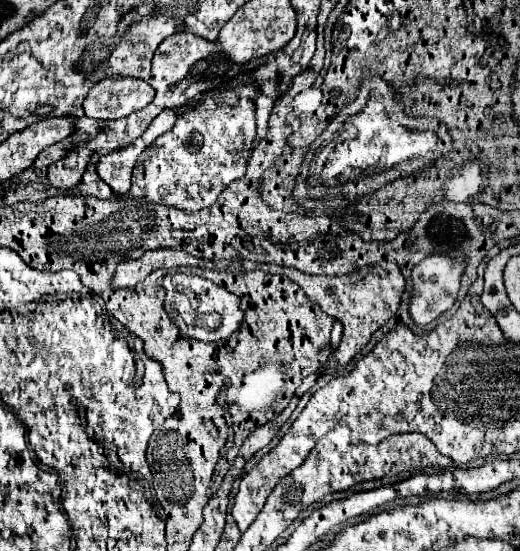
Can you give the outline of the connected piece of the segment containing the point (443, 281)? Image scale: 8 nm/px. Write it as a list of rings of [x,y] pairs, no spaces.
[[[427,256],[423,262],[413,266],[413,270],[411,270],[413,292],[411,292],[411,298],[409,298],[409,314],[411,314],[415,324],[427,326],[455,304],[463,268],[465,268],[463,258],[451,260],[447,256]]]

